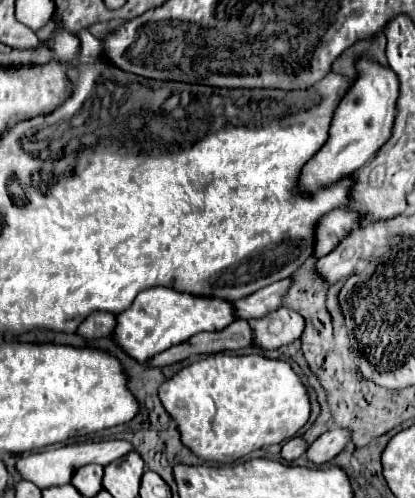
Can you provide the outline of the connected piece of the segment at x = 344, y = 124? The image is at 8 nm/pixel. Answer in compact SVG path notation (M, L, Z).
M359 57L355 69L359 75L335 109L327 143L301 169L297 187L301 195L313 195L317 189L331 187L341 179L353 177L391 135L399 99L397 75L393 69L383 67L367 57Z

